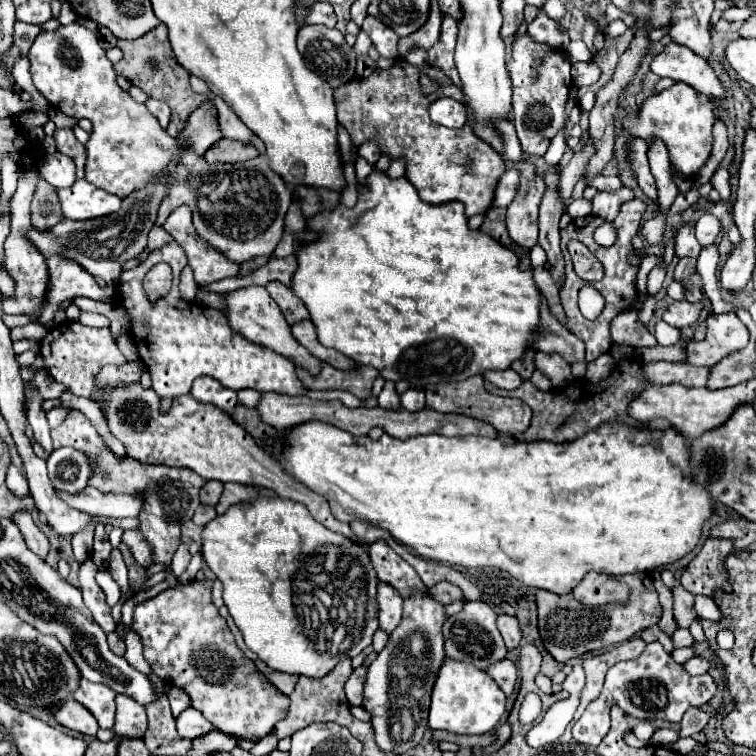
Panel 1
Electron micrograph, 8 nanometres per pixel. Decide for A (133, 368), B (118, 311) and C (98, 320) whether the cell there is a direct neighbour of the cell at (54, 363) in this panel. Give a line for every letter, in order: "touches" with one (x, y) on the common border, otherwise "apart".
A: touches (100, 370)
B: touches (111, 334)
C: touches (92, 326)

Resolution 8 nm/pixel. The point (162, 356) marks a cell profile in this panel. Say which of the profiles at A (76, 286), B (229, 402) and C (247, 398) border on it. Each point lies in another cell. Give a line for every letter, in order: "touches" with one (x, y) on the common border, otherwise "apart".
A: touches (115, 292)
B: touches (214, 379)
C: touches (250, 389)

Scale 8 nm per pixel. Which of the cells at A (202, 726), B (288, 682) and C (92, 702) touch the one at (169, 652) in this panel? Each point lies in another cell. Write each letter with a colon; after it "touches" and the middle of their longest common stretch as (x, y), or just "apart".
A: touches (204, 716)
B: touches (268, 680)
C: apart

